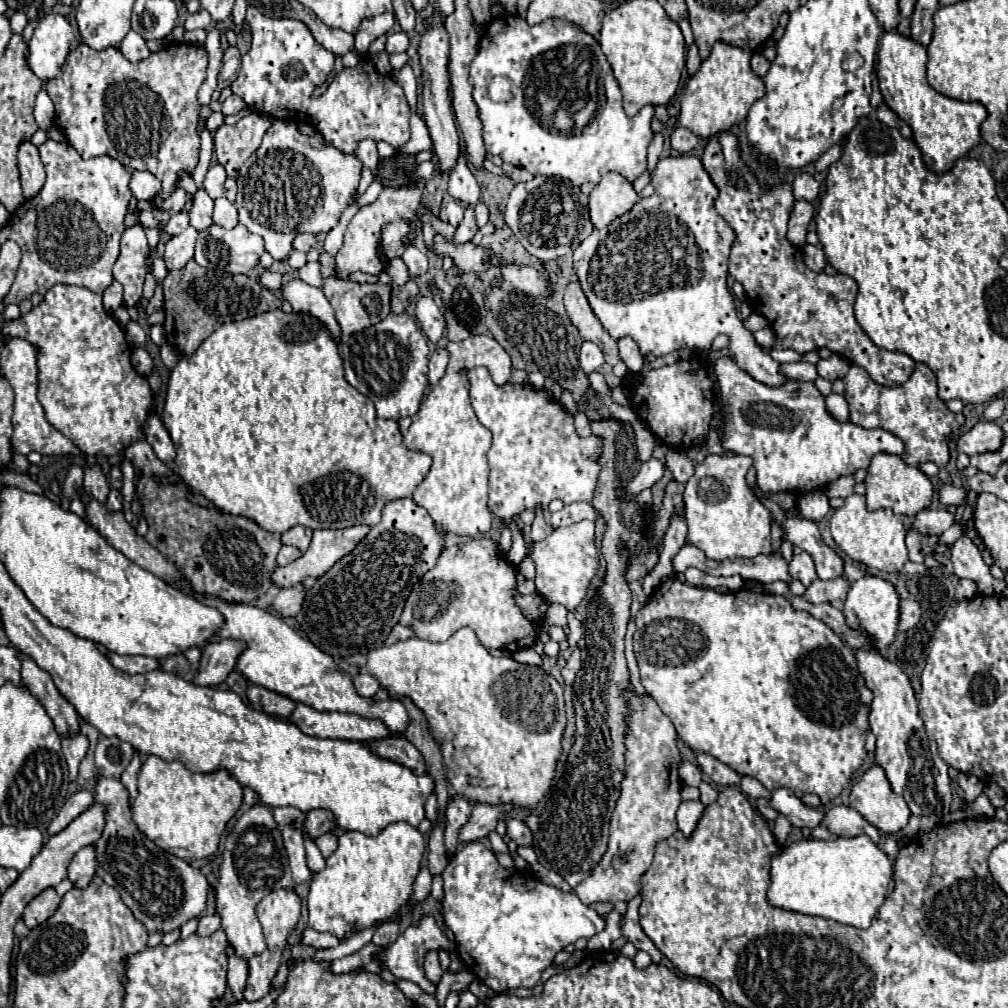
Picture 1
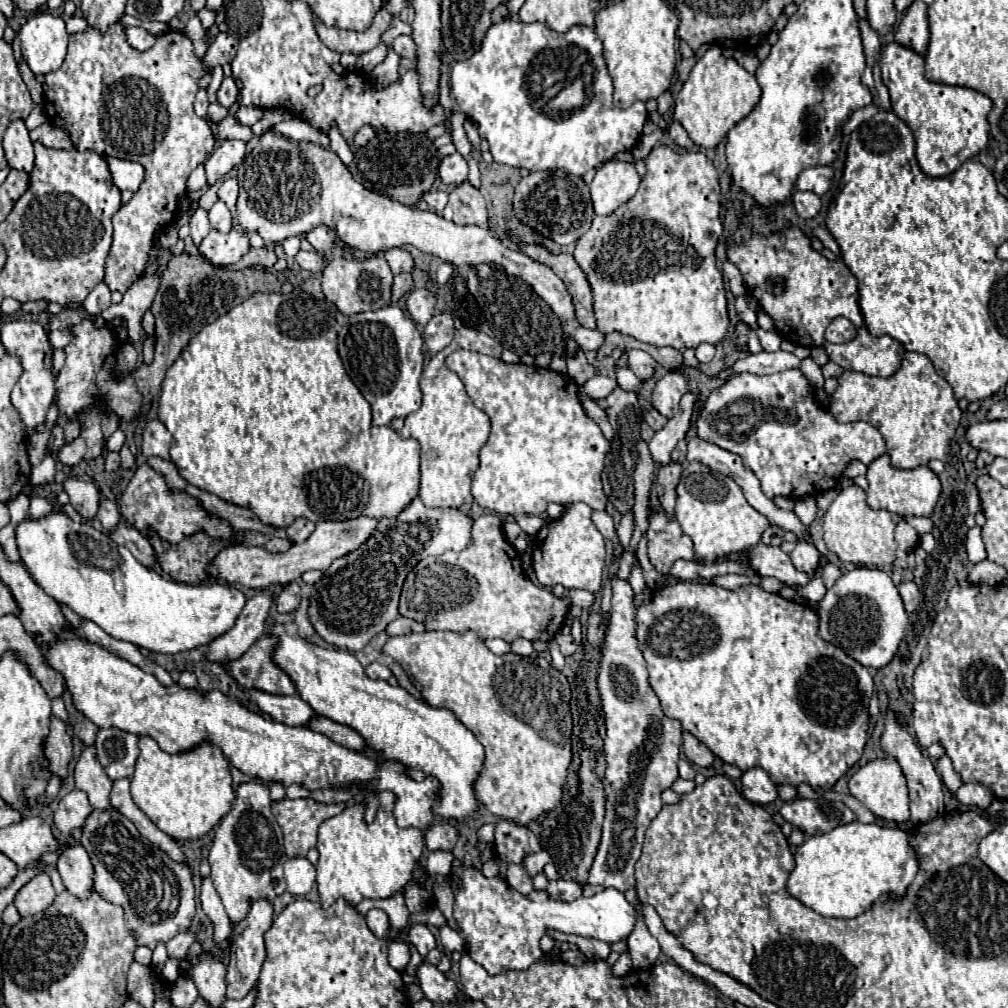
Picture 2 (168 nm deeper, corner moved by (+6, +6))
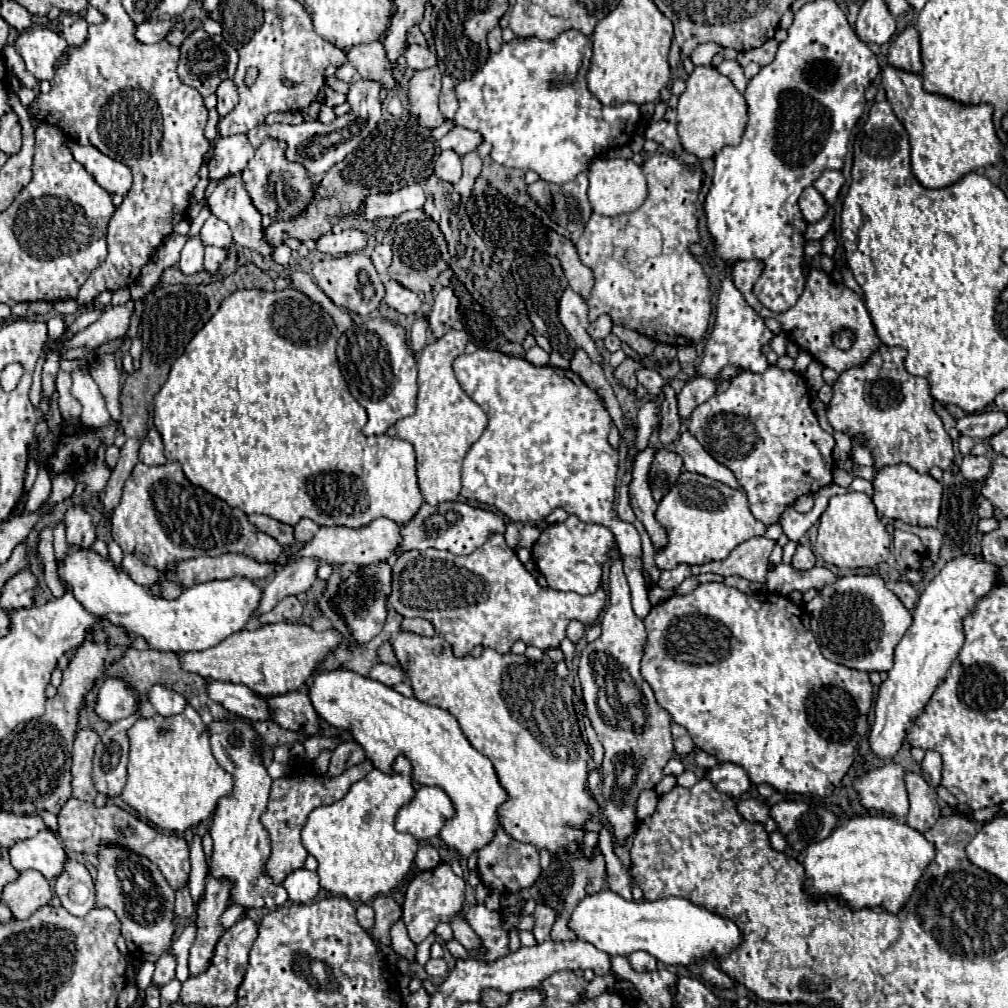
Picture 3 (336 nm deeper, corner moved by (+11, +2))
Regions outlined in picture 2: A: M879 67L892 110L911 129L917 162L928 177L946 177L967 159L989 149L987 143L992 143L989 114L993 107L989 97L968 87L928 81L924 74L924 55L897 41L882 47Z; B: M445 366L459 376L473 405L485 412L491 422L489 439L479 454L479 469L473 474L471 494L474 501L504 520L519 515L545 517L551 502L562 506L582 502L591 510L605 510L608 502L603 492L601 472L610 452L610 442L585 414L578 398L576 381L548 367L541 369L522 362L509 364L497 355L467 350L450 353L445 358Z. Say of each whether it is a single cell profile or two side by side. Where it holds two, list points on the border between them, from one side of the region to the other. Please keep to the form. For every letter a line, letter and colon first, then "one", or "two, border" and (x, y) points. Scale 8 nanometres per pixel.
A: one
B: one

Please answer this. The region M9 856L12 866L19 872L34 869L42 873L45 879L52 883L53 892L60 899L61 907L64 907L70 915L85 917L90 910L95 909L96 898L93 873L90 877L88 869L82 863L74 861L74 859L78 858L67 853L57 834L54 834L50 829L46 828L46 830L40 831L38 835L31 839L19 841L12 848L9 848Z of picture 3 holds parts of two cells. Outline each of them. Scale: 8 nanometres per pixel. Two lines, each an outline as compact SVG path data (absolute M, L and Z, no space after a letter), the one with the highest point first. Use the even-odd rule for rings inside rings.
M47 828L9 848L9 856L16 870L34 869L49 883L54 883L64 873L65 863L70 857L57 834Z
M70 856L65 863L64 873L60 875L55 882L52 883L52 888L54 894L60 899L61 907L64 907L70 915L75 915L75 917L85 917L90 910L95 909L96 907L96 898L95 898L95 880L93 873L88 873L88 869L74 861L78 859L74 856Z

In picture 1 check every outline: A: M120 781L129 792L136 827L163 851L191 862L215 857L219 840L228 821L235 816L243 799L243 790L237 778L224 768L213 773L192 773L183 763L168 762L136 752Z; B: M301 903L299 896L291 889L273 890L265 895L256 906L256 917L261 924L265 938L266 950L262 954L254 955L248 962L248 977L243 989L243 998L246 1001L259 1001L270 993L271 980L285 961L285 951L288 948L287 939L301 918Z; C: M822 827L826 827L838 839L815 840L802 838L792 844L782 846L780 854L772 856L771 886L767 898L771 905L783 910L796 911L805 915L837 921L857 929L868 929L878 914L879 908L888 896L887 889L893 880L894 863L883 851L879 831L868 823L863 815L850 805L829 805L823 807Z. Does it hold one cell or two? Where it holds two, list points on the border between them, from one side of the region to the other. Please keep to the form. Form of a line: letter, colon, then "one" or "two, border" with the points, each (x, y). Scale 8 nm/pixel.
A: two, border (143, 757), (137, 775), (137, 793), (132, 806)
B: one
C: two, border (838, 837), (849, 837), (863, 833), (880, 844)

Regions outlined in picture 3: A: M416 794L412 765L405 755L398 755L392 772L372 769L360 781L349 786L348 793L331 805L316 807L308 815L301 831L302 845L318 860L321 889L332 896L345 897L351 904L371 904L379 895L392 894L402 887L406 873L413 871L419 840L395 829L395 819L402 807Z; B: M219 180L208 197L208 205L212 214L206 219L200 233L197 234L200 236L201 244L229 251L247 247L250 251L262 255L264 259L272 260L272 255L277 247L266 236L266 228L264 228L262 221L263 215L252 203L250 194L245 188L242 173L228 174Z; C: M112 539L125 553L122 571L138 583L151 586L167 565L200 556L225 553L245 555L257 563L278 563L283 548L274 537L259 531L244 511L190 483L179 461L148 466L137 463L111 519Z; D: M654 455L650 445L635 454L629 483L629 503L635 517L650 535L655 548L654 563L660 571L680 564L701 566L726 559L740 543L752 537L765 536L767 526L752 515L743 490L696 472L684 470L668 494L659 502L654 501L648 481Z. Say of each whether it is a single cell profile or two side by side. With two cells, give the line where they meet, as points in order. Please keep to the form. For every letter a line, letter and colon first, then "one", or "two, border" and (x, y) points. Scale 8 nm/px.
A: one
B: two, border (212, 214), (223, 220), (229, 227), (236, 247)
C: two, border (125, 554), (131, 553), (137, 556), (145, 564), (156, 568), (161, 573)
D: two, border (657, 502), (654, 514), (655, 520), (664, 530), (665, 541), (663, 546), (655, 550)

